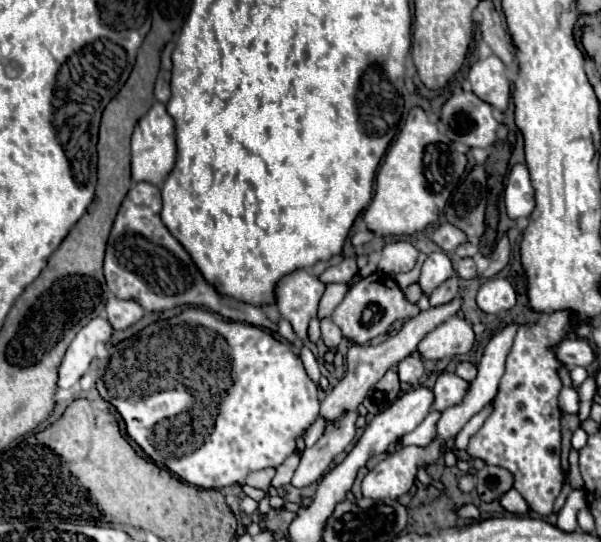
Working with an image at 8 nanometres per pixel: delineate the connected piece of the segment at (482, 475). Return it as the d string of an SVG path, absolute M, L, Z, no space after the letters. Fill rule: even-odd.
M486 465L476 473L476 489L484 503L498 501L512 487L514 487L514 475L504 467Z

